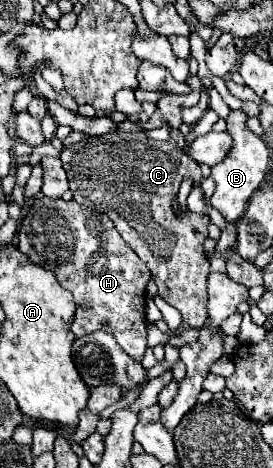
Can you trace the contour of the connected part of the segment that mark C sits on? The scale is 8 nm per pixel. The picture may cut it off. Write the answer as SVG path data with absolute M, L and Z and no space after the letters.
M143 132L83 138L63 150L61 162L69 176L73 200L107 214L117 232L151 270L159 296L181 312L183 324L201 328L207 320L209 258L203 252L203 242L209 216L189 210L183 210L183 216L175 216L171 208L171 198L183 178L189 176L193 182L201 182L199 164L189 160L173 140L151 140Z

